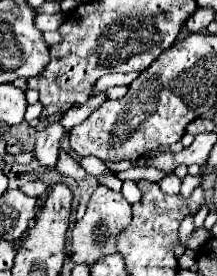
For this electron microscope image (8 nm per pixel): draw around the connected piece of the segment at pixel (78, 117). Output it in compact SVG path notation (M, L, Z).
M101 94L101 96L95 96L95 98L89 98L89 102L87 104L83 104L83 106L75 106L75 108L71 108L69 112L65 112L63 116L61 116L61 120L59 120L59 124L65 128L65 132L69 132L73 126L77 126L77 124L81 124L91 112L93 112L93 108L97 108L99 104L103 104L107 98Z

